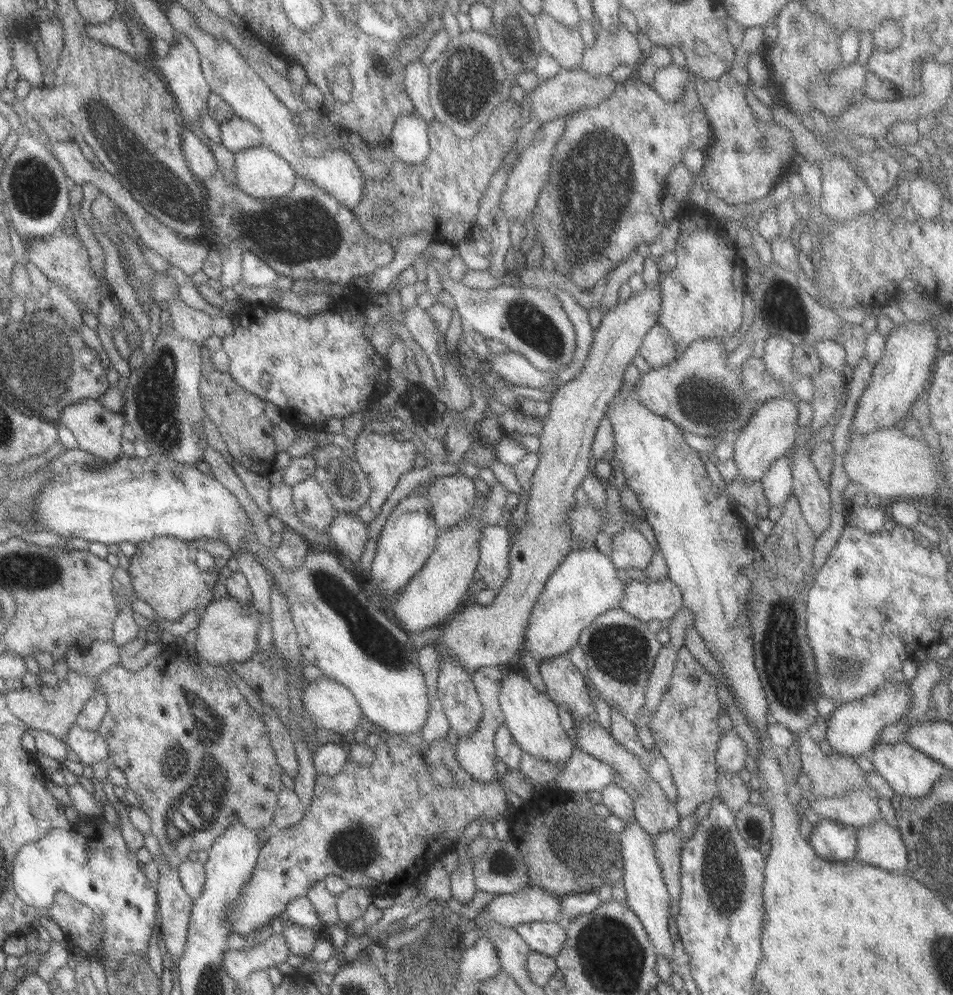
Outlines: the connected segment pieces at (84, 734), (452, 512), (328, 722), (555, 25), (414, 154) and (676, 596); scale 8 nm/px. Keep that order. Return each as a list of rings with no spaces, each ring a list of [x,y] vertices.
[[[74,724],[68,731],[65,743],[80,758],[80,762],[89,768],[94,763],[109,762],[109,748],[106,741],[96,731],[80,728]]]
[[[471,473],[436,477],[426,488],[431,517],[440,532],[464,519],[478,498]]]
[[[324,676],[308,680],[302,700],[311,722],[330,734],[353,732],[363,717],[350,689]]]
[[[534,15],[541,50],[556,59],[563,69],[576,69],[586,51],[578,27],[568,30],[549,15]]]
[[[416,114],[399,116],[394,123],[388,147],[395,159],[408,165],[419,165],[428,158],[429,123]]]
[[[637,575],[624,578],[625,591],[618,608],[642,623],[672,619],[683,607],[680,589],[670,579],[640,582]]]

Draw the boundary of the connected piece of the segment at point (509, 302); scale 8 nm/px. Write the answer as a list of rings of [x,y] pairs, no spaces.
[[[441,276],[443,290],[454,298],[455,309],[466,328],[486,339],[501,342],[507,351],[523,355],[534,368],[558,374],[572,363],[576,352],[575,331],[561,302],[553,291],[527,286],[498,285],[488,290],[477,290]]]

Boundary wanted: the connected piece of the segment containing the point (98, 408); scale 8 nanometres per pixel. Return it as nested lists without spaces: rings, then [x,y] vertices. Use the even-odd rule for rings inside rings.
[[[84,400],[80,403],[68,405],[56,426],[65,426],[75,436],[78,443],[77,448],[84,452],[89,452],[97,456],[104,462],[114,462],[123,457],[121,442],[123,439],[122,431],[126,426],[126,419],[121,413],[117,414],[104,408],[99,401]]]

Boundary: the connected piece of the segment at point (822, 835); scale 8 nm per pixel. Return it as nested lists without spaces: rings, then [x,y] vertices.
[[[814,819],[809,840],[818,856],[842,864],[856,857],[856,829],[830,820]]]

